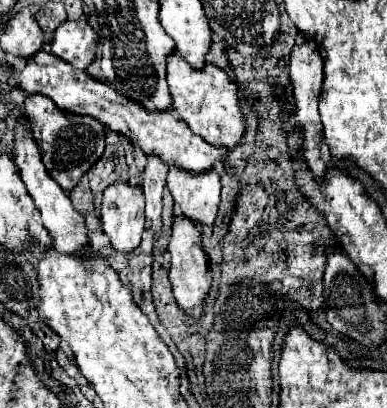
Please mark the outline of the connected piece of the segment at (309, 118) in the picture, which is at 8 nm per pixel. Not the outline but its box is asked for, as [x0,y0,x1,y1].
[289,38,327,178]

